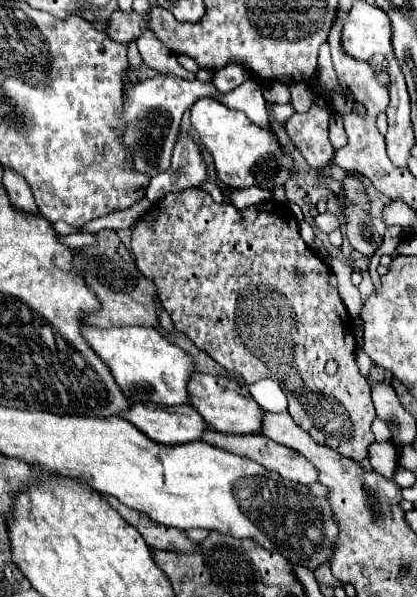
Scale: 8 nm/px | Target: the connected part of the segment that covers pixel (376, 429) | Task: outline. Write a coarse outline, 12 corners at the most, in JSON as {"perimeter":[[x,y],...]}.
{"perimeter":[[373,421],[375,441],[393,443],[393,421]]}

